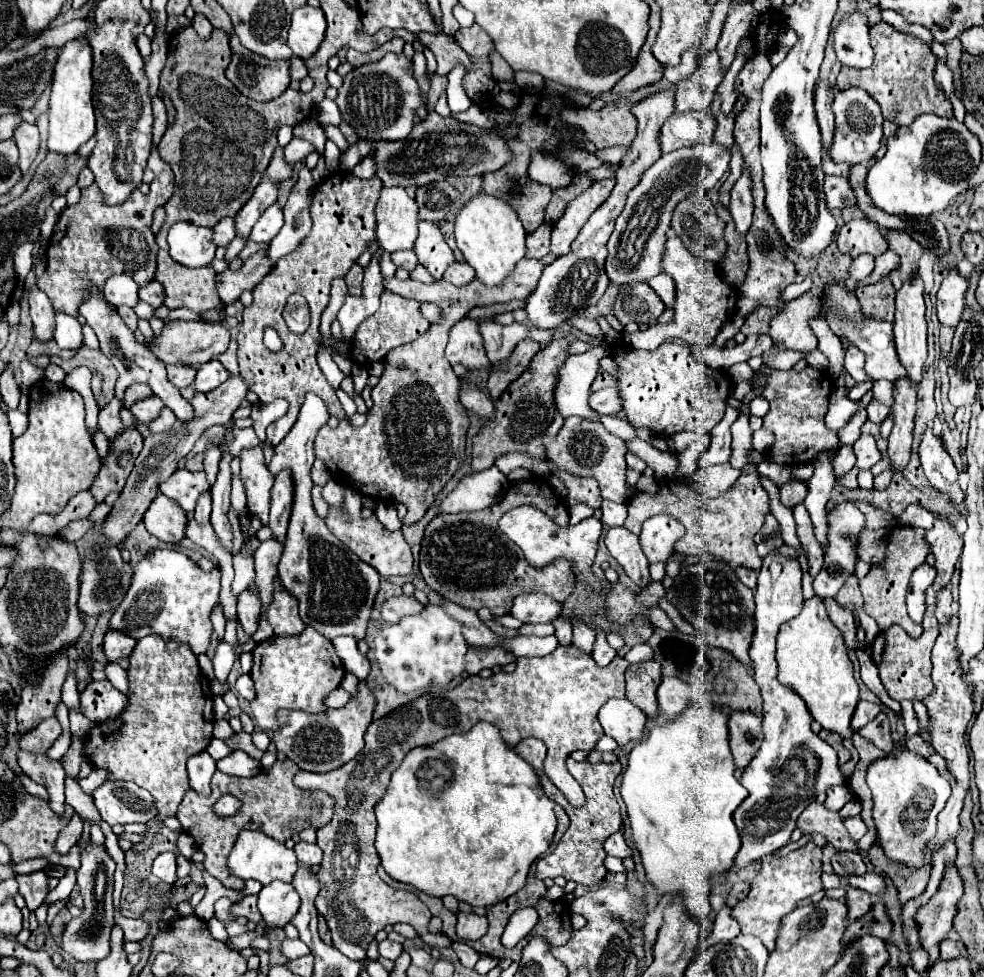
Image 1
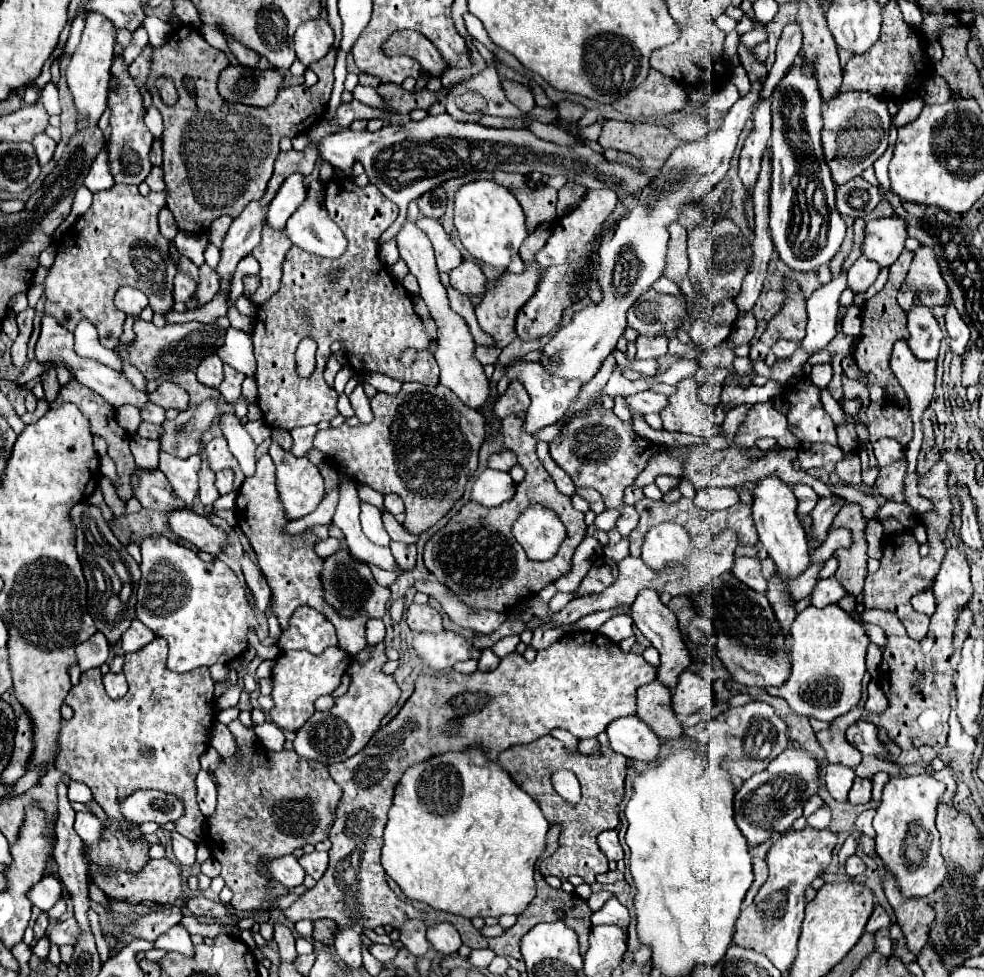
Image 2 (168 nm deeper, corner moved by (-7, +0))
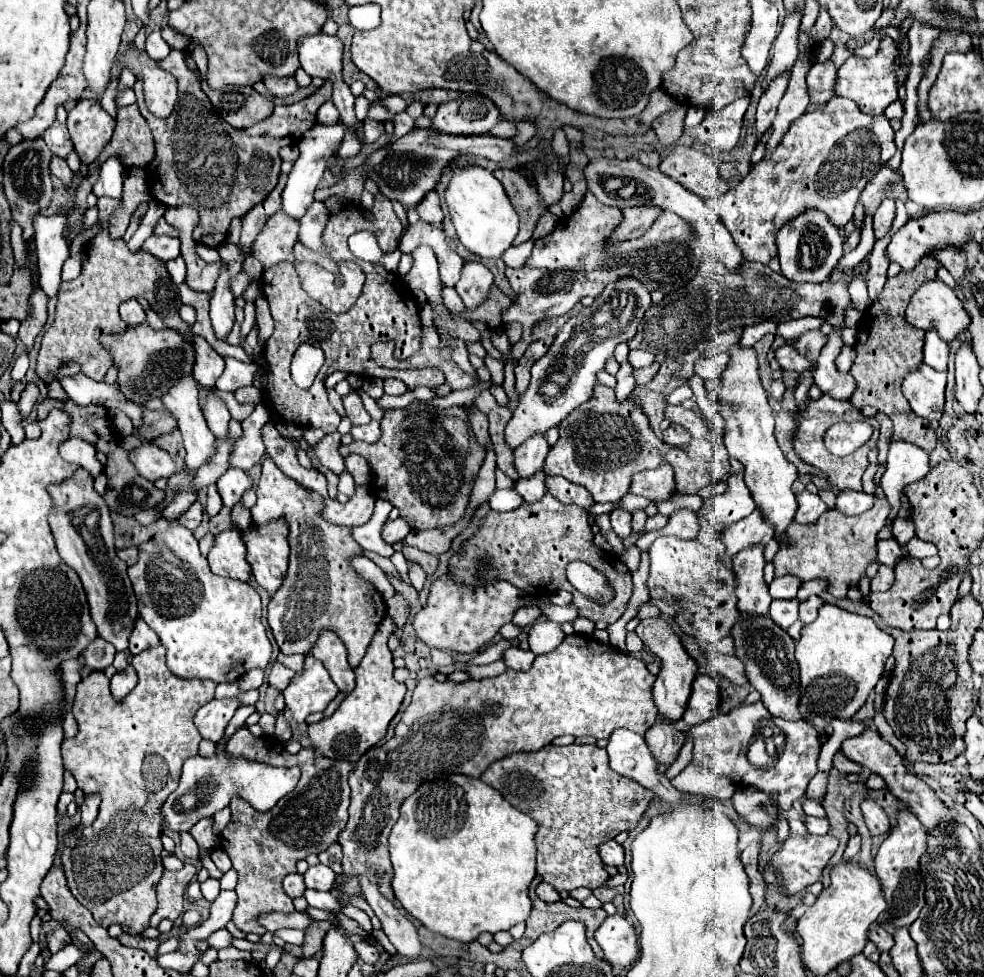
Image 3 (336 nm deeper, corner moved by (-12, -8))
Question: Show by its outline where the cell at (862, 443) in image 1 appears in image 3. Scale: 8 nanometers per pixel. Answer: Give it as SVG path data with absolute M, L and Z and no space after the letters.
M892 441L888 459L886 459L886 471L882 475L882 491L886 493L892 511L887 522L893 522L897 511L901 506L902 489L918 479L922 479L930 471L928 465L928 453L916 445L910 445L906 441Z

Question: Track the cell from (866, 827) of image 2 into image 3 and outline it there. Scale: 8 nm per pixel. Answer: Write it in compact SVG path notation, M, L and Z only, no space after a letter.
M872 799L862 801L862 813L864 813L866 825L870 829L870 835L876 837L876 835L886 835L890 831L890 821L888 821L886 813Z

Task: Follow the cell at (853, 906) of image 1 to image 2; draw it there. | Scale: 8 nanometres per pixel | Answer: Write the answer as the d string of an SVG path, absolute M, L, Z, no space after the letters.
M877 905L877 907L875 907L875 911L871 913L869 921L867 921L865 931L869 931L869 933L877 933L879 929L889 927L889 925L891 925L891 917L885 913L885 909L883 909L881 905Z

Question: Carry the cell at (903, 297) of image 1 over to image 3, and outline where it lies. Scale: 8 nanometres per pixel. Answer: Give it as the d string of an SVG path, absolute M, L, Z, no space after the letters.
M926 329L926 337L924 337L924 363L944 371L946 363L948 363L948 343L944 339L940 339L940 335L936 333L936 329Z

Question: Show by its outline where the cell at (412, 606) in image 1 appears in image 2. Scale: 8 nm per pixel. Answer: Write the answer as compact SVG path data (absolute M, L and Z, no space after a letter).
M411 603L407 607L407 625L417 633L439 633L443 631L443 615L441 611L429 605Z

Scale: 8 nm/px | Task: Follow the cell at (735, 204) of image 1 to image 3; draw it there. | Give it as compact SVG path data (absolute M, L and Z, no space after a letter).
M784 73L780 77L776 77L770 87L766 89L766 93L762 95L760 103L758 103L758 111L756 111L756 129L758 129L758 139L772 127L774 115L776 115L776 107L786 91L786 83L788 83L790 73Z

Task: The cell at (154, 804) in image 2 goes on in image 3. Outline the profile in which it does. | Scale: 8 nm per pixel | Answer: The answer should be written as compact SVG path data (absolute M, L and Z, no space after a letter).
M222 751L222 755L214 755L212 759L196 755L192 759L186 759L182 769L182 783L160 807L162 829L172 829L178 833L190 831L190 827L196 825L196 821L200 821L202 817L210 817L216 811L224 809L234 795L240 795L246 801L250 801L250 805L256 811L268 811L296 787L298 777L300 777L298 767L282 769L256 761L240 761L240 759L236 761L230 759L226 751Z

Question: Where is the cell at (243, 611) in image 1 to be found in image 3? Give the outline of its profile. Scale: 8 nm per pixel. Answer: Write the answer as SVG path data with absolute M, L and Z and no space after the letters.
M272 521L258 531L248 529L244 535L246 541L246 559L252 567L252 577L256 583L274 595L284 579L288 569L288 527L284 521Z

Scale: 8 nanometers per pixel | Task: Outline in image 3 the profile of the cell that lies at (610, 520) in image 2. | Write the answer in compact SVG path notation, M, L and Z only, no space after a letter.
M616 509L616 511L612 511L610 513L610 523L612 523L612 531L620 537L620 539L624 539L624 537L628 537L630 535L630 531L632 531L632 525L630 525L630 513L628 511L624 511L624 509Z

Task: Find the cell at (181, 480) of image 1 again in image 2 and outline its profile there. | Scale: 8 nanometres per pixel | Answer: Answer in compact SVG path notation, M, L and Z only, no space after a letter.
M159 451L159 471L163 471L163 475L173 485L175 495L179 495L187 505L193 503L197 489L199 489L197 487L197 469L199 469L197 455L181 459L171 453Z

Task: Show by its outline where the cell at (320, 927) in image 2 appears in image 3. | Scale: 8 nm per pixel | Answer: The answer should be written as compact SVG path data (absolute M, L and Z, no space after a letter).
M314 921L304 933L306 933L306 939L304 939L304 957L308 955L314 955L316 951L322 951L324 947L324 933L328 933L332 925L328 921Z

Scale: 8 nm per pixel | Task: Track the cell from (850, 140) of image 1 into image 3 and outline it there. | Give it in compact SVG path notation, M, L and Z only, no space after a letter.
M832 97L832 101L828 101L826 105L822 105L822 107L818 107L816 111L810 111L810 113L804 113L802 117L798 117L792 125L790 125L790 129L786 131L786 135L784 135L784 139L780 141L780 145L778 145L778 149L770 155L770 157L764 157L742 181L740 181L740 185L738 187L734 187L732 191L728 191L728 193L724 193L722 197L718 197L718 199L714 199L714 201L708 201L708 205L710 207L714 207L716 211L718 211L718 215L722 217L722 221L724 221L724 225L730 229L730 233L732 233L732 237L734 237L734 241L738 243L738 247L742 249L742 253L744 253L744 259L748 259L748 261L760 261L760 263L768 263L770 261L770 257L774 257L776 255L776 231L784 225L784 223L788 223L790 219L794 219L798 213L802 213L802 211L806 211L808 207L814 207L814 209L820 209L820 211L824 211L830 219L832 219L832 223L834 225L838 225L838 227L844 227L850 219L852 219L852 213L854 213L854 207L856 207L856 203L858 203L858 195L862 193L862 189L864 189L864 185L886 165L886 161L892 157L896 153L896 145L894 145L894 129L890 127L890 121L888 121L888 117L886 115L876 115L876 117L868 117L866 113L862 113L860 109L858 109L858 105L852 101L852 99L844 99L844 97Z

